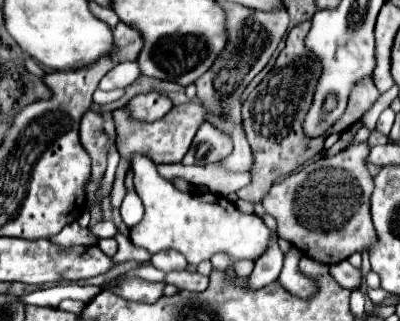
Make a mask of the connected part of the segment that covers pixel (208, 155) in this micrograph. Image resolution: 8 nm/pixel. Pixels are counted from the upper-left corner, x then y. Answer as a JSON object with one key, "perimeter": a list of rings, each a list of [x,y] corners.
{"perimeter":[[[205,122],[199,128],[189,152],[185,154],[183,164],[201,164],[201,166],[213,164],[227,158],[231,150],[233,150],[233,142],[229,134],[211,126],[211,122]]]}

